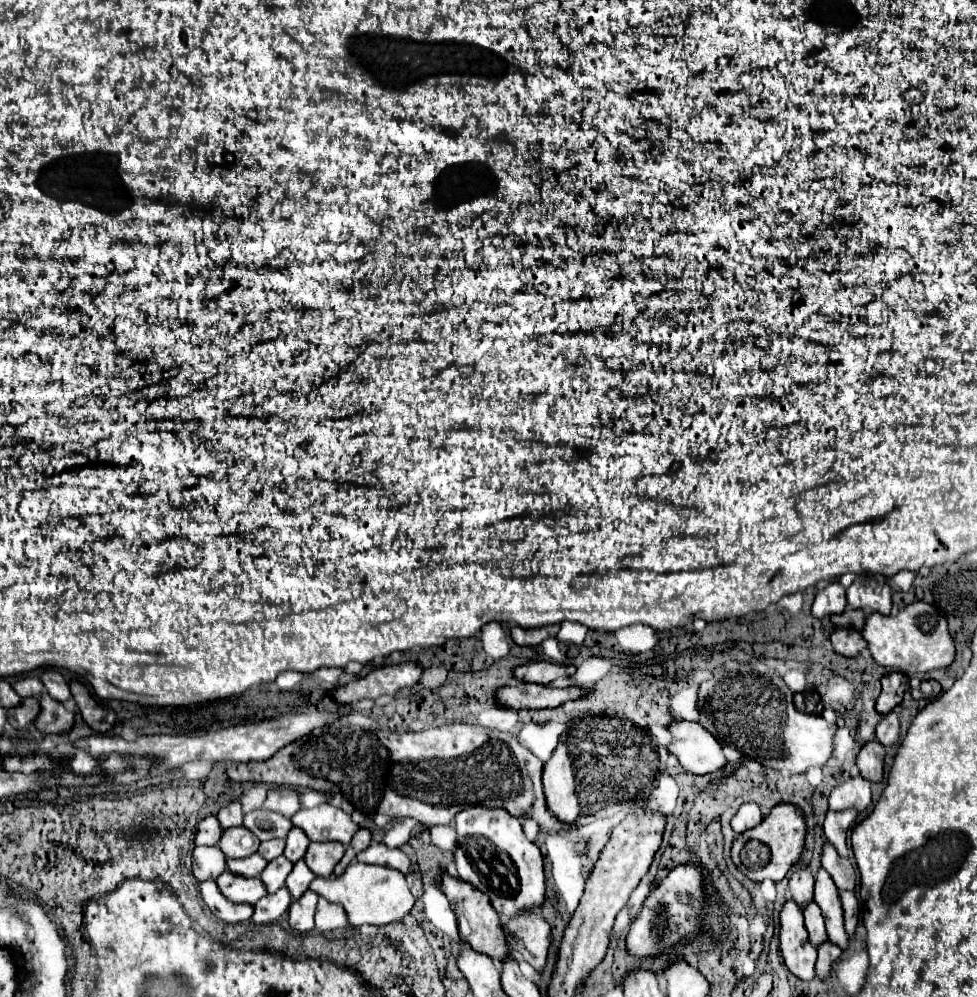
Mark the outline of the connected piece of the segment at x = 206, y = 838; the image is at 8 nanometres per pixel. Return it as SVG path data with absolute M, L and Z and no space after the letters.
M216 816L204 818L196 828L196 846L214 846L222 836L222 826Z

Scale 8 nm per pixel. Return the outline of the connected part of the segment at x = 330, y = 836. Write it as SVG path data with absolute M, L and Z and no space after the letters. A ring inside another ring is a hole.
M320 804L310 810L302 808L292 816L292 822L302 828L312 842L342 842L344 846L348 846L360 830L344 810L330 804Z

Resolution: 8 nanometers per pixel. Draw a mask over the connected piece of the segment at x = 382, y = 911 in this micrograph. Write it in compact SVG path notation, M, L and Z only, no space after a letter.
M354 862L340 876L314 878L310 888L320 896L324 896L328 902L342 904L352 926L362 926L362 924L386 926L392 922L400 922L404 916L410 914L414 906L414 896L410 892L406 876L386 866L370 866L370 864Z

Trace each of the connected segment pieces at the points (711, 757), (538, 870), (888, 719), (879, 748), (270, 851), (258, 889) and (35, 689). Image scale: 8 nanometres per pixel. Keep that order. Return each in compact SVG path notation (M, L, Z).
M674 720L668 726L668 732L672 734L672 744L666 748L678 758L686 772L712 774L726 764L718 740L698 722Z
M470 806L456 814L456 850L454 864L462 880L490 896L492 908L502 916L516 916L522 910L534 910L544 902L544 868L540 848L530 842L520 822L504 808Z
M892 710L888 712L876 726L876 738L884 744L884 746L892 746L898 738L900 732L900 724L898 724L898 714Z
M866 742L856 758L860 776L870 782L880 782L884 774L884 746L880 742Z
M268 840L268 842L260 842L258 854L270 862L282 854L282 848L284 848L284 840Z
M228 870L216 878L216 884L228 900L238 904L256 904L260 898L268 894L260 878L242 878Z
M20 678L12 686L14 686L14 690L18 692L18 696L22 700L30 698L30 696L40 696L42 690L44 690L44 686L42 686L42 682L38 678Z

